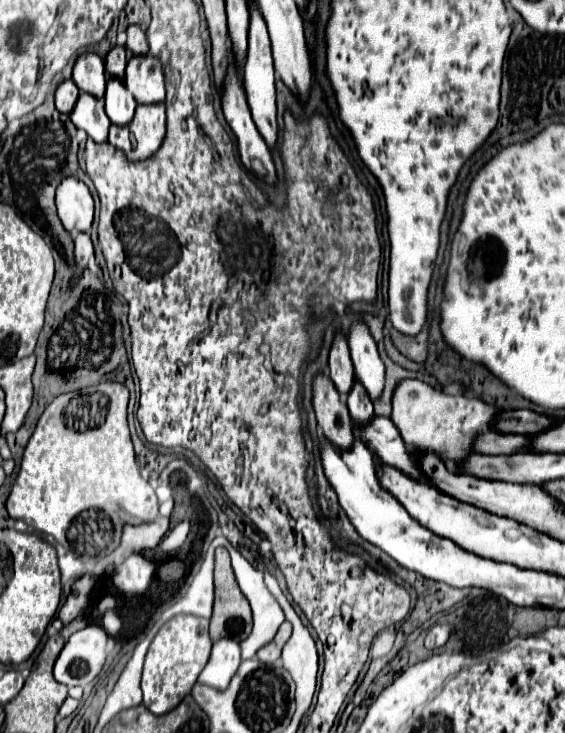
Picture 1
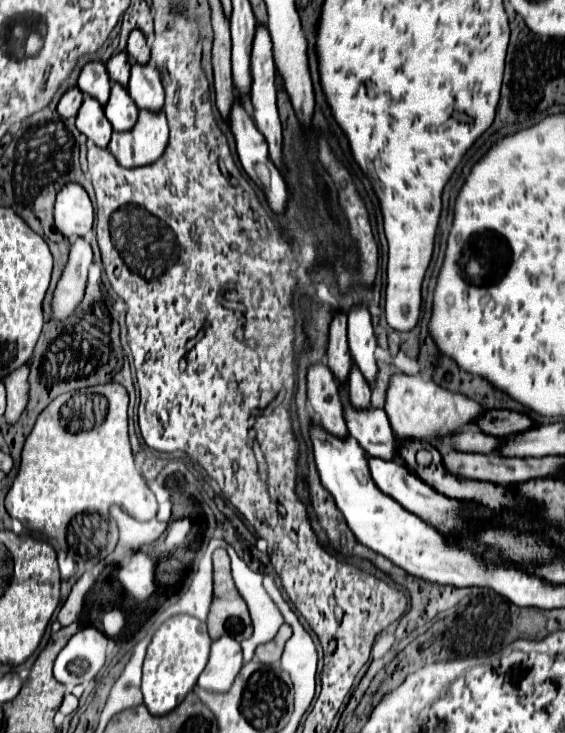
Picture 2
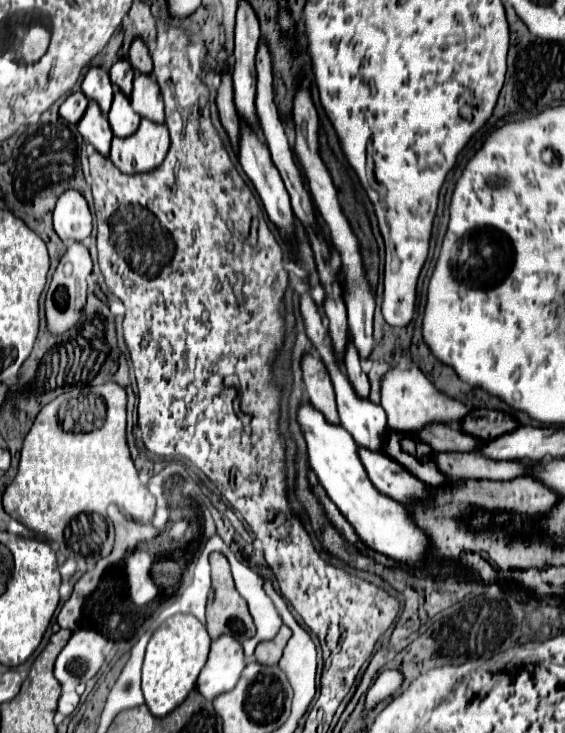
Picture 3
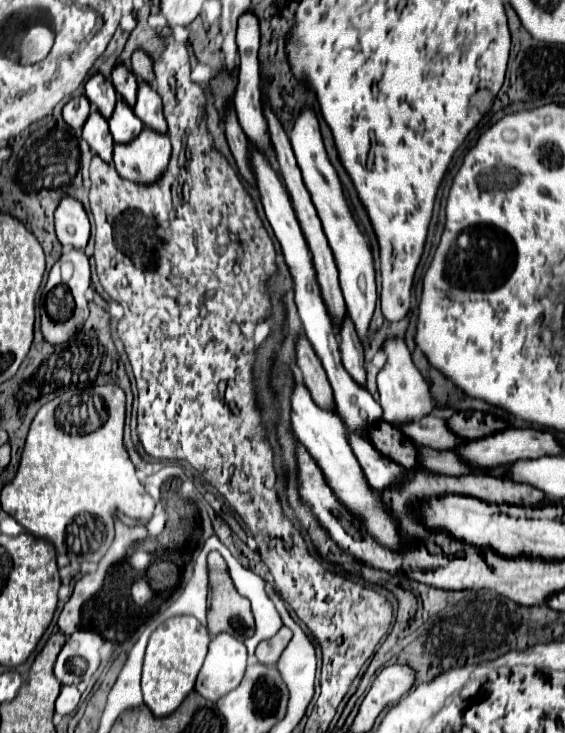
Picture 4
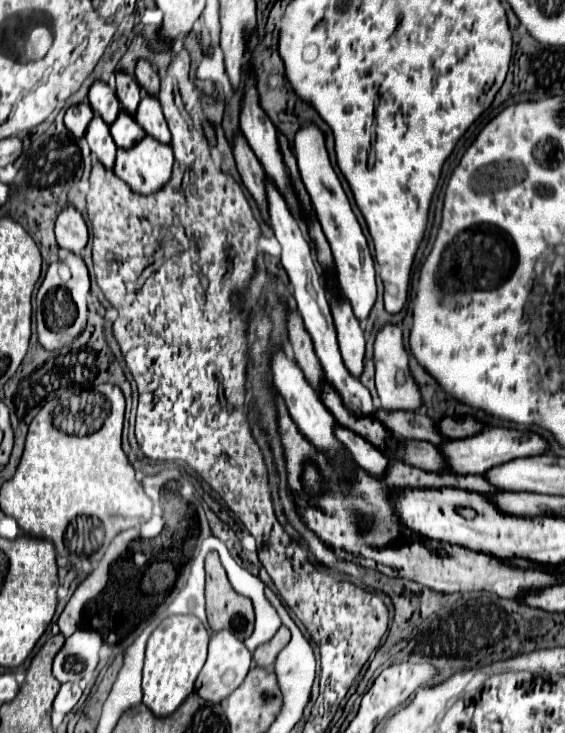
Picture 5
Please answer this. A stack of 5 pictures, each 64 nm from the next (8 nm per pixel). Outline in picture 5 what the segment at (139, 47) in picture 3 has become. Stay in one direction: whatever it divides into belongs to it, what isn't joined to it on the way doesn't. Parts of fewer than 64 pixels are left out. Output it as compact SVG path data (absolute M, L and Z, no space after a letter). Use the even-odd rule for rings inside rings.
M140 60L136 66L136 80L140 84L140 88L150 94L150 96L158 96L160 92L160 78L158 72L152 70L152 66L146 60Z

